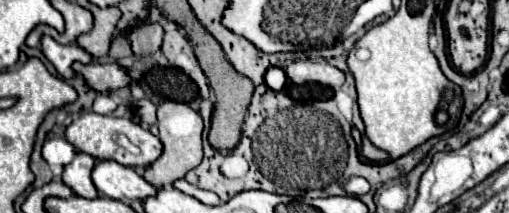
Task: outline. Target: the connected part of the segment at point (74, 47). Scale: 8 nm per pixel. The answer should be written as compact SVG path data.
M42 36L42 52L44 56L56 66L56 70L64 76L64 78L74 78L74 70L72 64L74 62L82 62L82 64L90 64L94 58L90 52L86 52L84 48L80 48L78 44L58 44L54 38L50 36Z

